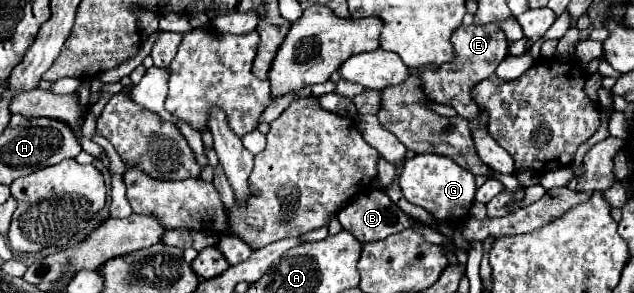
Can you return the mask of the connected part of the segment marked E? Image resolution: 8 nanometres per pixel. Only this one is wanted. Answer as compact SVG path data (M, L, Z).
M461 25L451 35L451 43L455 49L455 57L449 63L441 65L421 65L417 67L417 75L421 79L421 87L425 97L435 103L451 105L457 114L465 119L477 119L479 107L471 97L471 90L479 85L483 79L495 73L497 65L507 55L507 39L505 33L497 25Z

